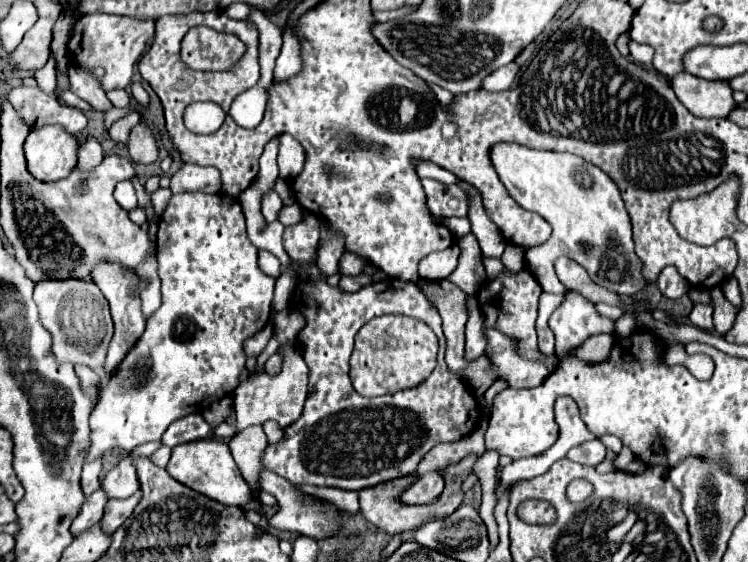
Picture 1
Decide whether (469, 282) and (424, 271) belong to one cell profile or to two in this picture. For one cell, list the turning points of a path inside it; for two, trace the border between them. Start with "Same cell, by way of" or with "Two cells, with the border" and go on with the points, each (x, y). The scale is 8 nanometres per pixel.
Two cells, with the border (447, 279), (455, 271), (457, 264), (459, 264), (459, 256), (461, 253), (461, 249), (459, 248), (459, 245), (457, 245), (455, 242)

